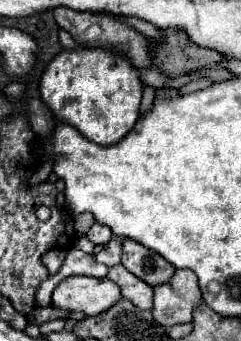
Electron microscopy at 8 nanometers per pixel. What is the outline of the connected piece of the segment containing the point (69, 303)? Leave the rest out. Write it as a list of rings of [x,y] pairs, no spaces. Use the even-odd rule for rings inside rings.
[[[68,276],[52,292],[52,306],[96,316],[120,300],[120,290],[108,278]]]

